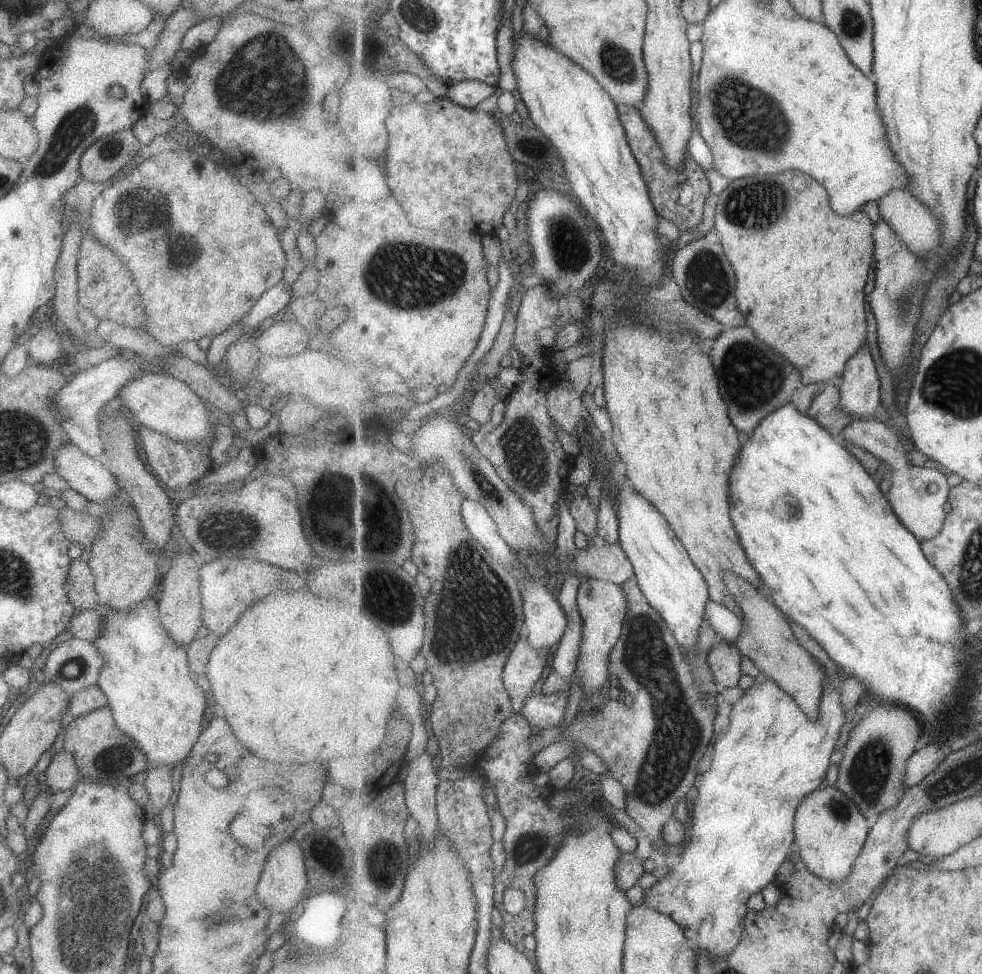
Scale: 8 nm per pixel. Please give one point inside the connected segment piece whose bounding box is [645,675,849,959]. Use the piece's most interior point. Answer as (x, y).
(771, 756)

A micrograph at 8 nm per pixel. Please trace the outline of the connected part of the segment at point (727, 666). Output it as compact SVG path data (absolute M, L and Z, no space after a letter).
M723 642L715 646L708 661L714 672L716 683L720 690L737 686L743 676L743 668L739 667L741 666L742 652L735 642Z

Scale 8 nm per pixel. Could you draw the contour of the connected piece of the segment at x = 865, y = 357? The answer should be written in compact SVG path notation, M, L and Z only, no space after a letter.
M866 344L848 360L842 379L840 405L844 411L854 414L853 421L879 418L883 386L877 374L875 360Z

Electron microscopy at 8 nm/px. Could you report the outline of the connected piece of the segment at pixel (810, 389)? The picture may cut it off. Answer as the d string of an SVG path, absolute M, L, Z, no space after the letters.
M751 328L724 330L714 342L711 358L721 382L721 394L725 394L729 416L743 436L751 434L755 426L783 405L793 403L803 414L807 413L817 394L828 386L827 383L805 383L800 368L789 362L784 354L761 342Z

